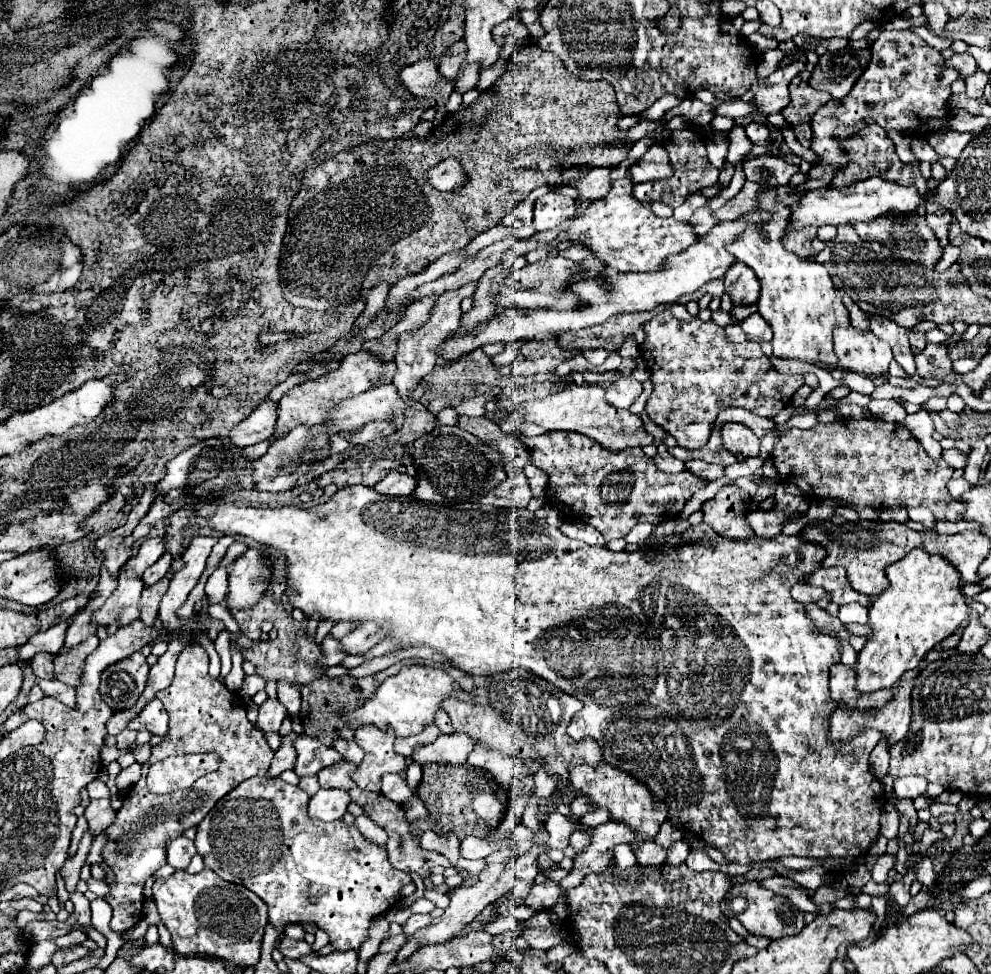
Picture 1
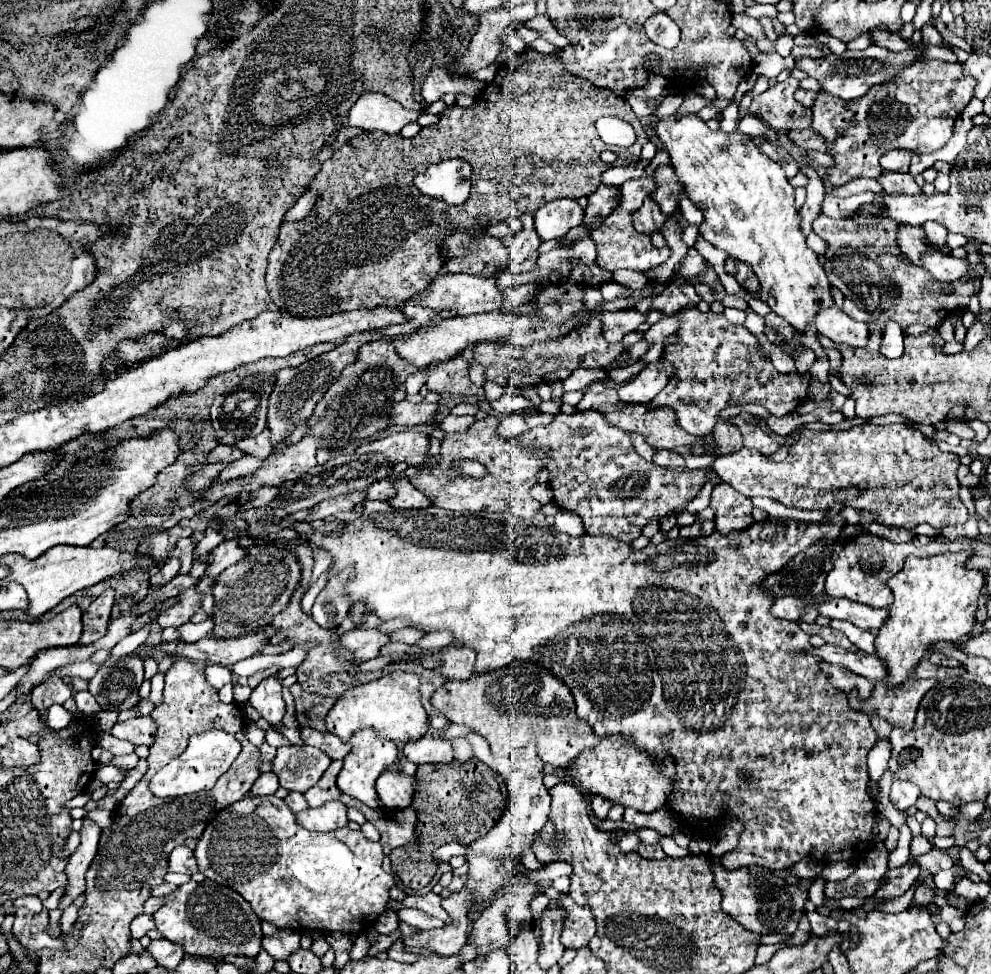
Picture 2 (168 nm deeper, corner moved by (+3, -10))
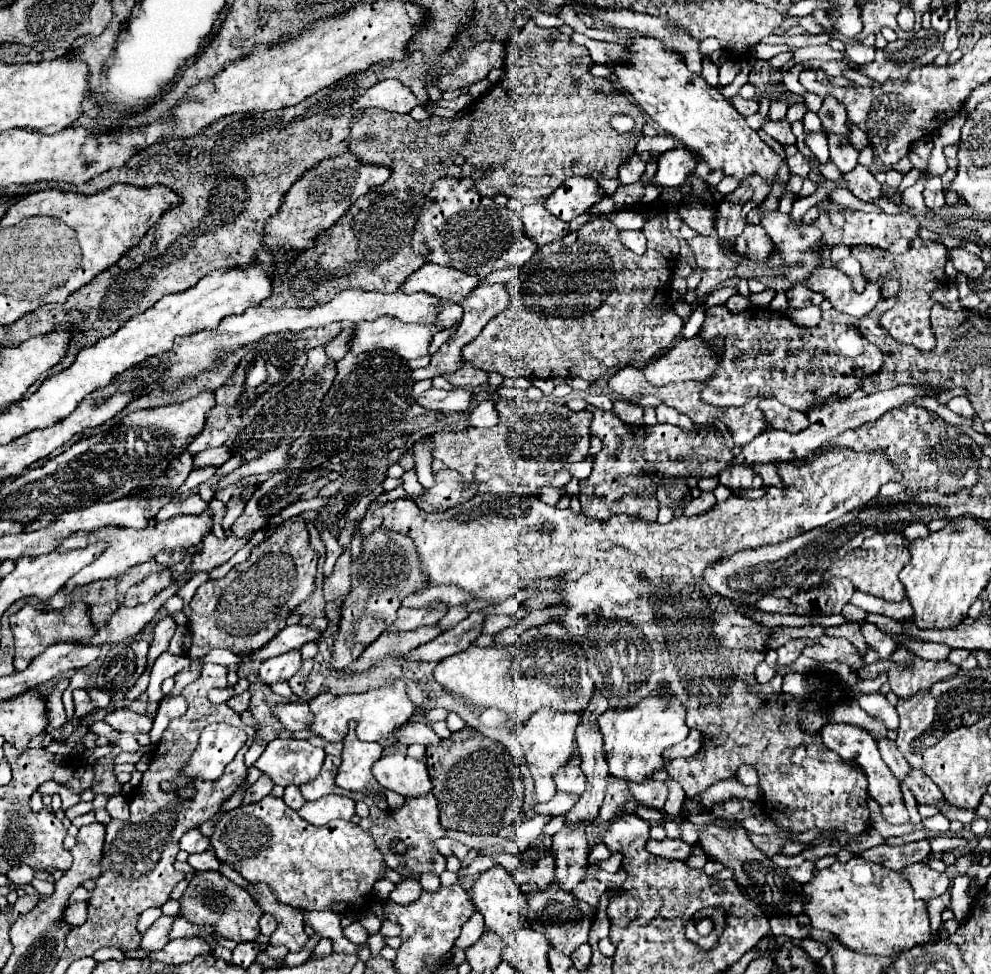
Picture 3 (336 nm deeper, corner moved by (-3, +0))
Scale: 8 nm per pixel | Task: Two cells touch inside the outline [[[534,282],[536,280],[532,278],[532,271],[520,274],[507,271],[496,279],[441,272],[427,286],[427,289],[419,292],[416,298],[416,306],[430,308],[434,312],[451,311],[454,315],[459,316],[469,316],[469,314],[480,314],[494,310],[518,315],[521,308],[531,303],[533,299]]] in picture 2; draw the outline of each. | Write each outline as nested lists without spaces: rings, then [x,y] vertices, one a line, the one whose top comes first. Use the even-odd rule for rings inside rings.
[[[532,271],[529,273],[513,274],[505,272],[496,278],[496,286],[503,295],[503,303],[498,307],[498,311],[518,315],[521,308],[531,303],[534,289],[534,278]]]
[[[439,273],[427,289],[419,292],[416,298],[416,306],[430,308],[434,312],[451,311],[454,315],[469,316],[497,310],[503,303],[503,295],[496,286],[495,278],[481,278],[468,274]]]

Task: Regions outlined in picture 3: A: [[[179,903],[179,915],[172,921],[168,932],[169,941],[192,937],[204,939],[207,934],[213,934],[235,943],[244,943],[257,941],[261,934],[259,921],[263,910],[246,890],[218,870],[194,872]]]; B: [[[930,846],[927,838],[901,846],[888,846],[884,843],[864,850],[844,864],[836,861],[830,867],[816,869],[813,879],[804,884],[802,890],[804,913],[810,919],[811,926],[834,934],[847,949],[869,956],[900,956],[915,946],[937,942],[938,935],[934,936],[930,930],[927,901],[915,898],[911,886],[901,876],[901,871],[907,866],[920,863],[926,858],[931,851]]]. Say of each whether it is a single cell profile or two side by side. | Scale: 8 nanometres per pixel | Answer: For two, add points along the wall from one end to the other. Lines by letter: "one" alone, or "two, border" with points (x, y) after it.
A: two, border (179, 915), (194, 923), (211, 926), (213, 928), (212, 933)
B: two, border (858, 855), (879, 864), (900, 873)

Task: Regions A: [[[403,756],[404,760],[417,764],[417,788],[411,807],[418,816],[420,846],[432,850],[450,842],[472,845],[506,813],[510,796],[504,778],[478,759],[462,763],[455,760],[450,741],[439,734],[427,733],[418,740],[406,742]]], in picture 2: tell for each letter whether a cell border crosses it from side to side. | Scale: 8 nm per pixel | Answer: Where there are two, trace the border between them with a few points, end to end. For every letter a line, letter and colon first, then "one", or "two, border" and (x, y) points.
A: two, border (454, 760), (452, 759), (447, 763), (426, 762), (417, 765)

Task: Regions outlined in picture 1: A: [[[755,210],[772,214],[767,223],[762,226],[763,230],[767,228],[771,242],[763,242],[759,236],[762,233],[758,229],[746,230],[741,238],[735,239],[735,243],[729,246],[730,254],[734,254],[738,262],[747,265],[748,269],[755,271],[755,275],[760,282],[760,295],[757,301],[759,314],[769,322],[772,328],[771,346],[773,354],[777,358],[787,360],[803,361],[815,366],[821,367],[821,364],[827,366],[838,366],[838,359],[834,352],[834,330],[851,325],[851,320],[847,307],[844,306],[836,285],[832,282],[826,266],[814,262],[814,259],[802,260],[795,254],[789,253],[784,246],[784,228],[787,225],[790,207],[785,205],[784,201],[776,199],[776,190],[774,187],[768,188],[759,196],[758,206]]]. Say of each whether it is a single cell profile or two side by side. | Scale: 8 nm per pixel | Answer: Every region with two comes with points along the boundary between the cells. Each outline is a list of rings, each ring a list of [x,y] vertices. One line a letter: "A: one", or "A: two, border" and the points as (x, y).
A: one

